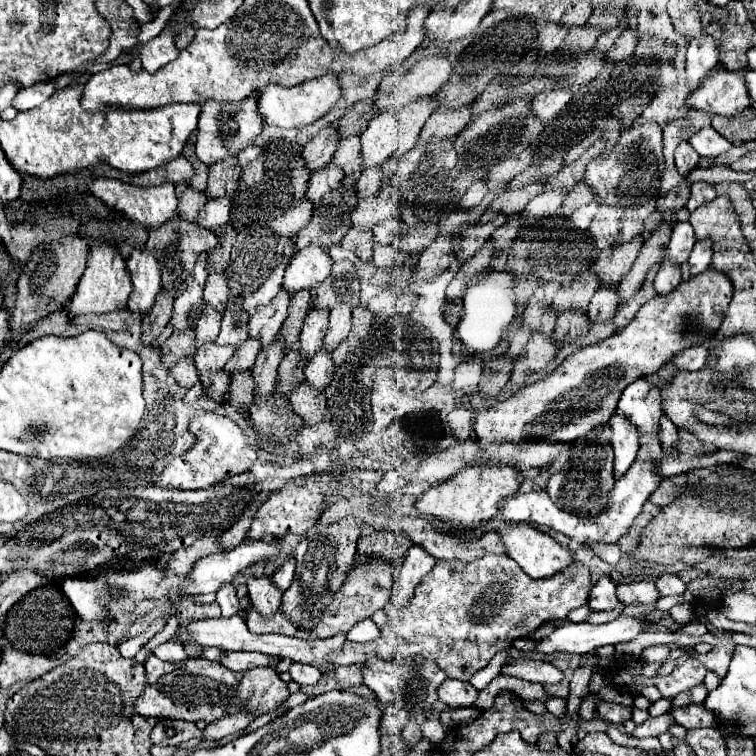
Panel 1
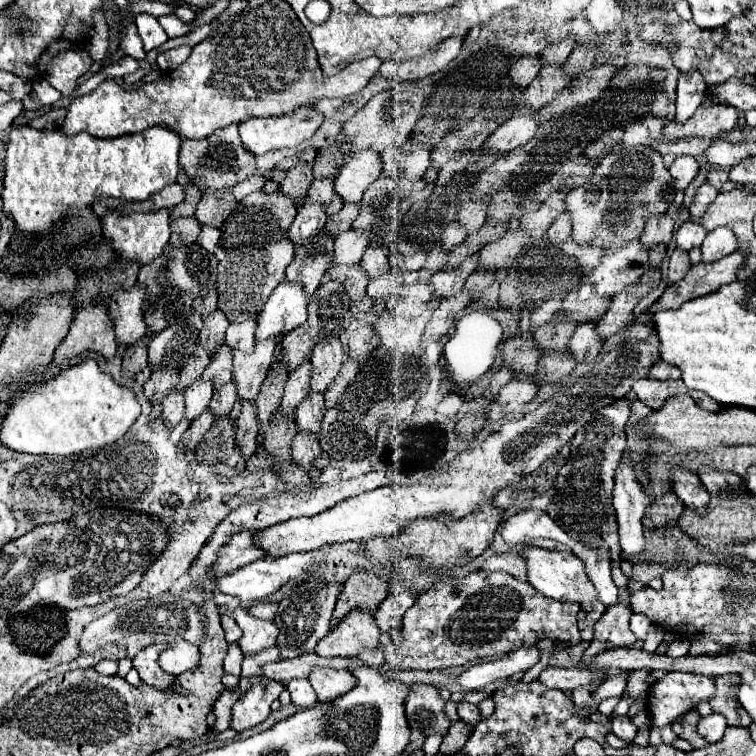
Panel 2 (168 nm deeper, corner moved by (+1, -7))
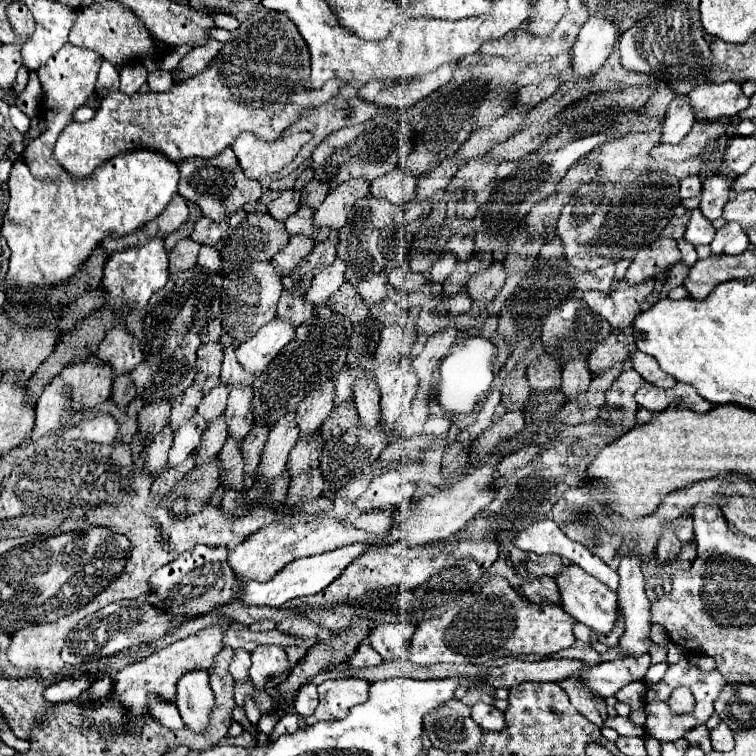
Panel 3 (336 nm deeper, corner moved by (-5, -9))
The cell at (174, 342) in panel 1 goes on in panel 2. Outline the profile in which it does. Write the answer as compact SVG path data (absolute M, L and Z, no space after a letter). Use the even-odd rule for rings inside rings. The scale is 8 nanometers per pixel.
M155 368L151 372L151 378L145 382L145 396L151 402L161 402L167 392L177 384L179 368Z

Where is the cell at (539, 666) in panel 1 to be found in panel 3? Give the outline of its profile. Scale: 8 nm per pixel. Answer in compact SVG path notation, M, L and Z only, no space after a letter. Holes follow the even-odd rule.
M615 658L603 662L585 672L583 684L587 684L593 694L607 698L629 682L643 680L643 658Z

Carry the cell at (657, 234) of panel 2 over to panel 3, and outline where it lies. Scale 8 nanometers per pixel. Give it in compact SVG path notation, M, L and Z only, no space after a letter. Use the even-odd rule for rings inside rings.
M657 240L653 246L643 248L635 260L631 262L631 266L627 268L625 280L629 284L639 284L645 280L653 280L657 278L663 270L669 270L671 266L681 262L681 252L677 250L677 242L675 240Z

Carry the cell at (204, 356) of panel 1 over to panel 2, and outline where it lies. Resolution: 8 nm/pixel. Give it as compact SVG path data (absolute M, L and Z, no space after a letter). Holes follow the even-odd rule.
M197 378L197 382L193 382L189 390L185 390L185 418L193 422L209 406L211 396L213 386L209 386L209 382L205 382L203 378Z

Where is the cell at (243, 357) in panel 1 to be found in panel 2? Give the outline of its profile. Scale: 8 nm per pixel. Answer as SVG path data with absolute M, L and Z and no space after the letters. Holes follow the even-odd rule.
M231 380L221 390L215 390L211 398L211 410L215 416L223 416L231 412L235 402L237 402L237 386L233 386L233 380Z

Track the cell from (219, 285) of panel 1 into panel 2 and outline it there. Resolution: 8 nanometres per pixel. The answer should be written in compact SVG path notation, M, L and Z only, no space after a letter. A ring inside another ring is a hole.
M215 310L213 314L209 314L209 316L203 318L203 328L201 328L199 340L201 340L203 346L209 350L209 356L213 356L215 346L223 344L227 326L229 326L229 322L227 322L227 318L221 314L221 310Z

